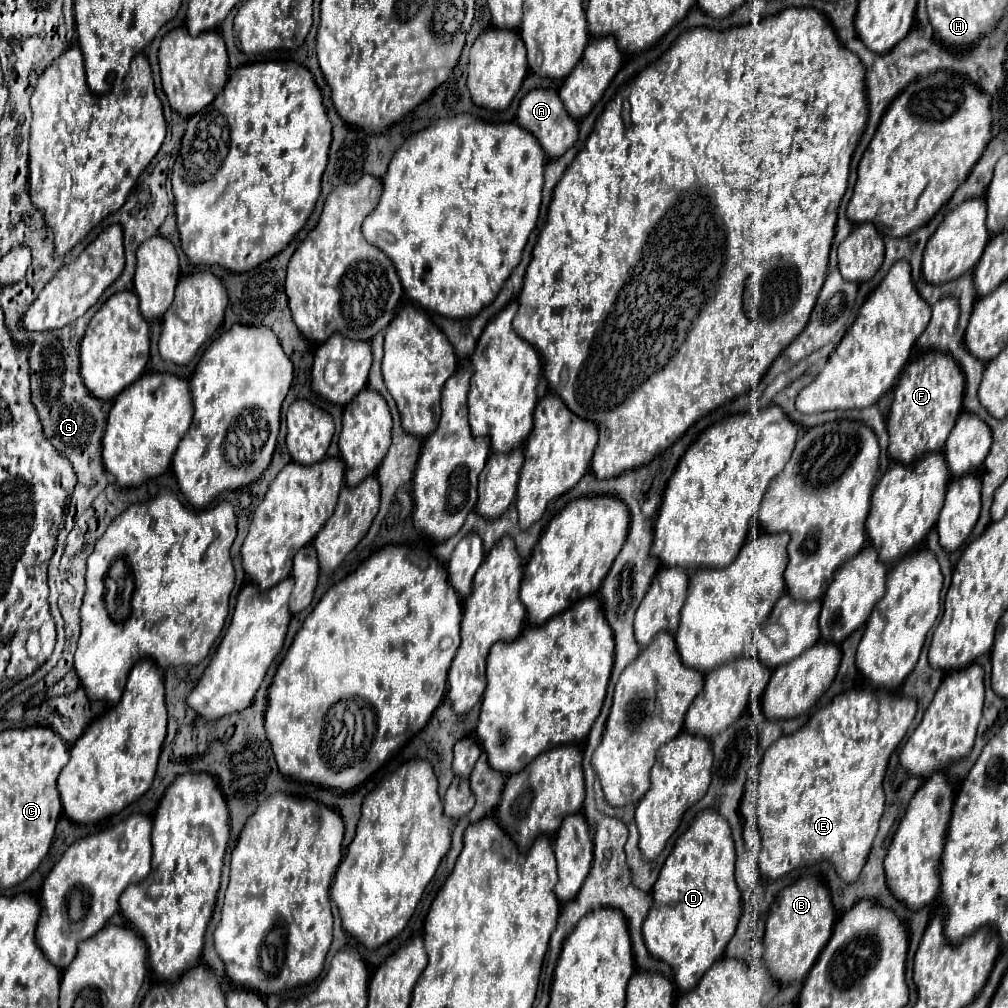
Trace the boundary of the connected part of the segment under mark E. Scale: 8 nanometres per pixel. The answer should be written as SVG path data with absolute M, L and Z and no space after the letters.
M871 689L847 691L817 711L799 731L777 739L765 751L755 787L755 827L761 837L759 867L769 881L817 861L833 863L845 883L853 883L859 877L883 815L883 775L889 757L913 723L915 711L915 699L905 695L899 697L889 691L875 693Z

